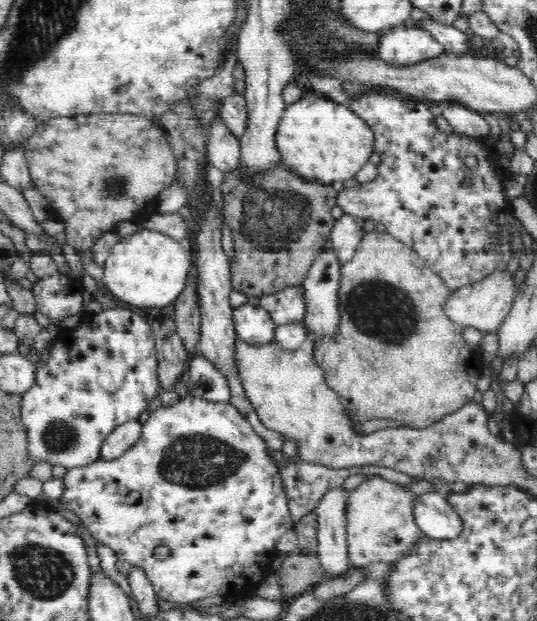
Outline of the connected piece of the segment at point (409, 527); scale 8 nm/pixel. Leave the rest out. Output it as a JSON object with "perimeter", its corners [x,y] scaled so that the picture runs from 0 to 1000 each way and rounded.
{"perimeter":[[[706,767],[685,770],[650,791],[644,813],[644,863],[655,911],[670,915],[689,911],[693,905],[730,908],[793,865],[769,833],[773,799],[762,783],[726,776]]]}

